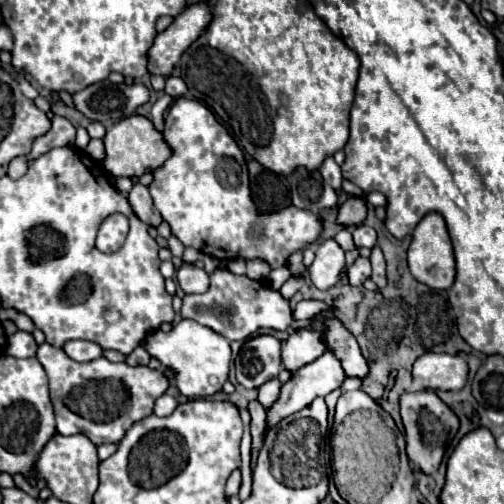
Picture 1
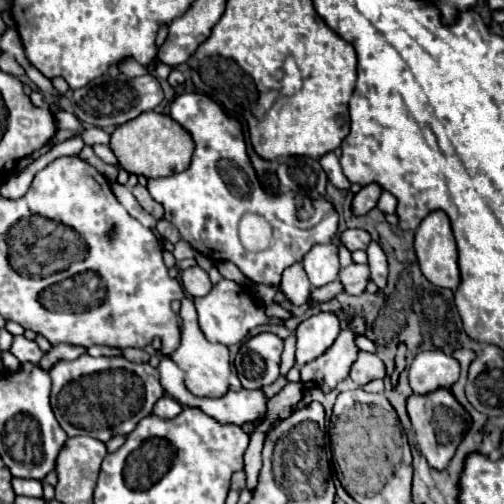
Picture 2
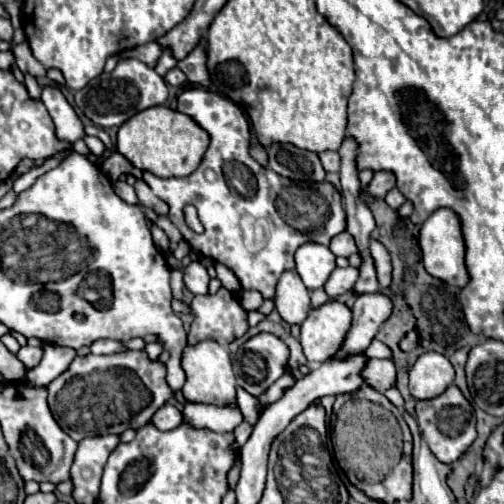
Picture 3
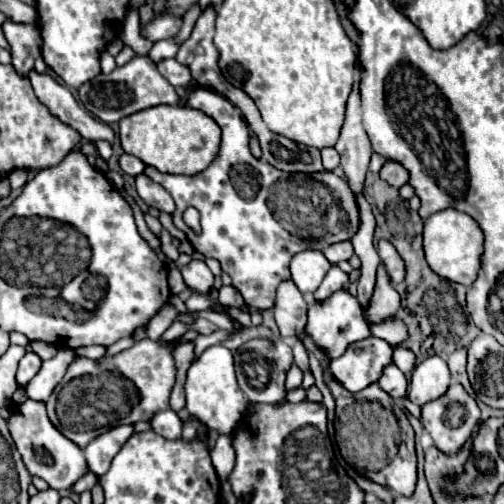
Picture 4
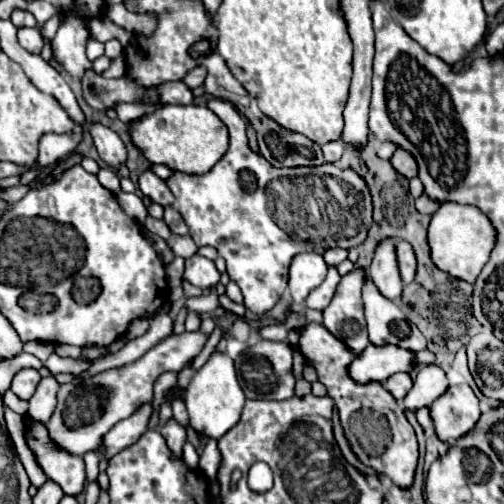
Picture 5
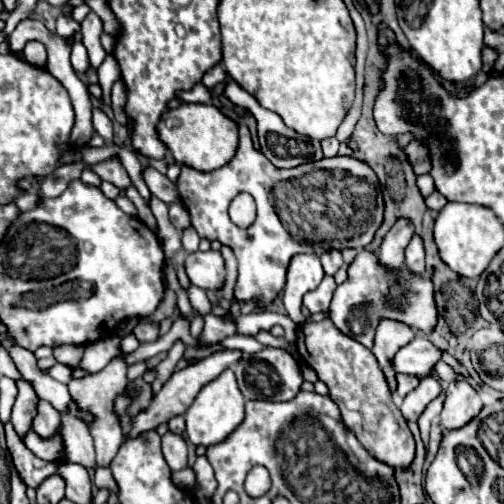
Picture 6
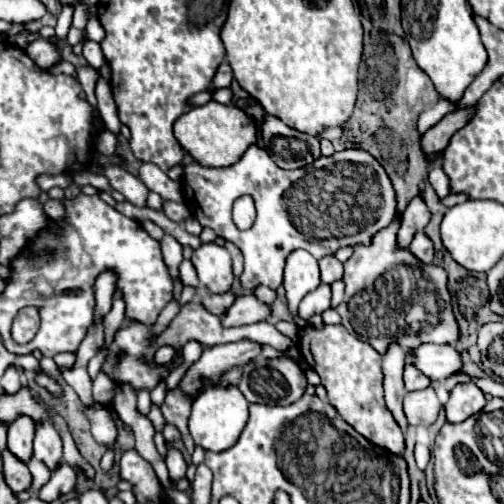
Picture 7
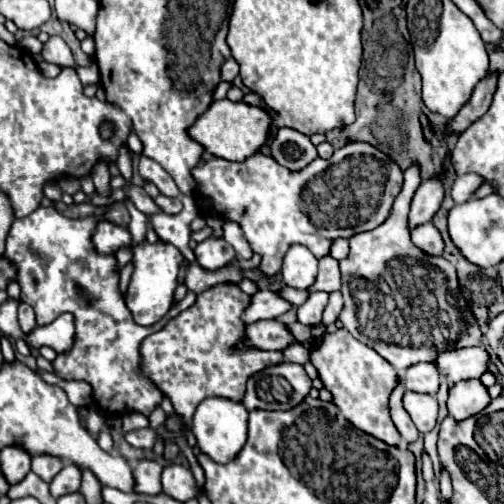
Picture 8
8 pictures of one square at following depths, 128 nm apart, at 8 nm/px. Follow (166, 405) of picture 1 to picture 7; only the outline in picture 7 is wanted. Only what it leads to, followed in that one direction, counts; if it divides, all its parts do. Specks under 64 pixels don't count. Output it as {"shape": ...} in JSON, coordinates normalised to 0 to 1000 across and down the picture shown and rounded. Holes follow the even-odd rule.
{"shape":[[[337,889],[333,893],[329,929],[333,929],[333,940],[337,940],[341,960],[349,960],[353,952],[361,952],[369,944],[369,913],[365,913],[365,905],[361,905],[357,893],[349,893],[349,889]]]}

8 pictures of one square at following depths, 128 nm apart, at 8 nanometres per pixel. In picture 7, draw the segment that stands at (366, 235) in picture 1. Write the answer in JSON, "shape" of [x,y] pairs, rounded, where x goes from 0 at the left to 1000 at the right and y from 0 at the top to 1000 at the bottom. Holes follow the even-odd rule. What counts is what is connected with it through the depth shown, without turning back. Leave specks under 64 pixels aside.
{"shape":[[[663,508],[635,512],[635,548],[639,563],[659,563],[679,552],[679,520],[671,520]]]}

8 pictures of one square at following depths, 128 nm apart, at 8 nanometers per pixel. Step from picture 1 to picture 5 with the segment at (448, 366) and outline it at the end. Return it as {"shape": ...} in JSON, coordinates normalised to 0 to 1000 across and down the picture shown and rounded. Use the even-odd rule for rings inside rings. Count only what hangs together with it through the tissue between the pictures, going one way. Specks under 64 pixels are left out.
{"shape":[[[865,722],[833,726],[821,766],[802,790],[802,813],[825,817],[841,806],[853,806],[869,786],[885,778],[885,770],[889,770],[889,750],[877,730],[869,730]]]}

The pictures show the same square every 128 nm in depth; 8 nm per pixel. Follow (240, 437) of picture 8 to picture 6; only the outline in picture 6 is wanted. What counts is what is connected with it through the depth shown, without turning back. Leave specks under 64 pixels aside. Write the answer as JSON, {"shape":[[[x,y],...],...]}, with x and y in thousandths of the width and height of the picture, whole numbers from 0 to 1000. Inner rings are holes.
{"shape":[[[444,734],[429,754],[413,758],[381,798],[381,806],[369,813],[369,861],[381,881],[401,885],[425,885],[448,873],[484,833],[484,786],[472,774],[468,750],[460,746],[460,734]]]}

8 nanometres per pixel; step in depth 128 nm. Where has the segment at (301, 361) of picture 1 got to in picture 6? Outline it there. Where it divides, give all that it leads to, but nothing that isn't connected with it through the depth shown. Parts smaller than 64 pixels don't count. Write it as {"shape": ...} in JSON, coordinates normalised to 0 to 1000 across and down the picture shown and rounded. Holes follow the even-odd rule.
{"shape":[[[714,496],[702,520],[690,528],[690,556],[675,563],[663,579],[651,627],[671,655],[710,675],[726,690],[738,690],[750,639],[762,631],[790,635],[821,655],[853,663],[869,639],[869,615],[861,599],[861,563],[853,552],[817,544],[813,536],[806,552],[802,532],[774,536],[754,524],[746,500]]]}

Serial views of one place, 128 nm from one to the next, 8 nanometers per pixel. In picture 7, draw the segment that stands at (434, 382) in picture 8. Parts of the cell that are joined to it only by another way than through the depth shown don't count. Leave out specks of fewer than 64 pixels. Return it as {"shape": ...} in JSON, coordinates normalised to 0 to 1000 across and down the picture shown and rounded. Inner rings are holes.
{"shape":[[[806,722],[806,734],[802,734],[802,762],[806,762],[806,774],[841,774],[857,762],[857,754],[849,746],[841,746],[821,722]]]}

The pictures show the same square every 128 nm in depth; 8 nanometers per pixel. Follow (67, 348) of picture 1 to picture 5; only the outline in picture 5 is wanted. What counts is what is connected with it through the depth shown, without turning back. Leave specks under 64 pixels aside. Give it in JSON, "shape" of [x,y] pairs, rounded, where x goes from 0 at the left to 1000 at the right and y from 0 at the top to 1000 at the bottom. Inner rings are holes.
{"shape":[[[99,746],[99,750],[83,750],[63,794],[56,798],[56,829],[63,837],[79,837],[79,841],[95,841],[95,833],[107,821],[111,810],[111,778],[115,778],[115,758]]]}

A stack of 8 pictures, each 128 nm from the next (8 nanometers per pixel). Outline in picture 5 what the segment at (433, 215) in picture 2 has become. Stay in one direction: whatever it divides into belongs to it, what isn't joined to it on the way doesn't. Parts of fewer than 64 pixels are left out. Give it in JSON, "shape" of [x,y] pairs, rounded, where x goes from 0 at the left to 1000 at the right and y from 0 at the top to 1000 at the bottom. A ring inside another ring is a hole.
{"shape":[[[881,401],[857,429],[849,452],[849,484],[857,496],[857,516],[873,536],[937,563],[944,560],[984,484],[984,452],[968,437],[968,429],[956,425],[956,417],[948,417],[944,409]]]}

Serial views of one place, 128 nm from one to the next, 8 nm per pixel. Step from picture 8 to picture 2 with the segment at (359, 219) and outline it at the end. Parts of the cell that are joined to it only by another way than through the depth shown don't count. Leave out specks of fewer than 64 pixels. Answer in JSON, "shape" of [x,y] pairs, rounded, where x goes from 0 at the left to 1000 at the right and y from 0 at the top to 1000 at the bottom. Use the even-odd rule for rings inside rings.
{"shape":[[[369,183],[341,202],[337,230],[361,246],[389,282],[381,325],[369,341],[294,357],[294,381],[325,409],[325,433],[353,452],[361,476],[385,496],[425,520],[456,516],[492,556],[540,567],[556,560],[560,536],[595,520],[619,484],[655,484],[671,456],[663,409],[643,393],[615,397],[591,381],[536,385],[512,361],[496,325],[480,246],[452,230],[437,206],[405,187]],[[488,421],[504,421],[536,440],[540,476],[532,496],[488,496],[476,484],[476,437]]]}

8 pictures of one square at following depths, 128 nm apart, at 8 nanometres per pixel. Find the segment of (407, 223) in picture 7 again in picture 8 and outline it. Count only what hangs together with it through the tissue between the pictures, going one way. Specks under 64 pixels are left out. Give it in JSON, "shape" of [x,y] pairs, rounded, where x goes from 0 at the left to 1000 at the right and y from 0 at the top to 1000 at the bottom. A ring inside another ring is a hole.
{"shape":[[[861,349],[853,357],[841,357],[833,365],[833,373],[821,385],[817,397],[817,413],[813,413],[813,452],[825,452],[829,444],[845,444],[861,433],[861,425],[869,421],[873,405],[881,397],[881,373],[877,373],[877,353]]]}

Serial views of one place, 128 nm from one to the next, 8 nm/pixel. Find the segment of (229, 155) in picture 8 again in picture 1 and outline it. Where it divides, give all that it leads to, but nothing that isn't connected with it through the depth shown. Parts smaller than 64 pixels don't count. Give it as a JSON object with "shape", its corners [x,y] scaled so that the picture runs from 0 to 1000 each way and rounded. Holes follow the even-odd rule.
{"shape":[[[278,226],[254,230],[254,234],[238,238],[234,246],[226,246],[210,262],[206,290],[210,290],[210,313],[202,317],[202,325],[230,353],[238,353],[238,349],[266,353],[266,349],[282,349],[286,341],[306,341],[341,310],[341,294],[325,278],[325,266],[317,258],[310,258],[310,250],[298,234],[278,230]]]}

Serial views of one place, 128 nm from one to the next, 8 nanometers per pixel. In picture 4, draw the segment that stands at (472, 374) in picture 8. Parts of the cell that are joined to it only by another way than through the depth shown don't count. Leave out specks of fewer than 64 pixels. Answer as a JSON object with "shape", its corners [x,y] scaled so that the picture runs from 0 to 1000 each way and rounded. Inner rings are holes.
{"shape":[[[726,671],[698,683],[683,706],[655,714],[655,746],[694,778],[722,774],[754,754],[758,734],[778,722],[782,690],[754,671]]]}

